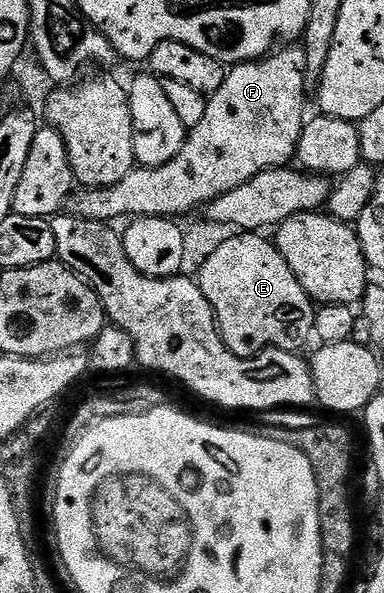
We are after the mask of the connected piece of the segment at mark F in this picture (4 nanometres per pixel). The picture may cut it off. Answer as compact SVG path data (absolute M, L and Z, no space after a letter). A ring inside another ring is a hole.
M283 45L252 63L234 64L228 70L221 89L217 89L208 98L201 125L188 130L185 145L173 161L160 167L136 166L134 171L121 177L121 181L117 181L117 185L112 187L76 190L69 200L70 214L79 219L110 224L115 221L111 219L126 220L128 217L145 215L180 217L179 215L187 215L198 207L199 210L206 208L217 197L245 185L245 181L257 177L262 171L288 166L295 159L295 150L299 147L305 122L303 98L307 94L307 62L302 46Z

